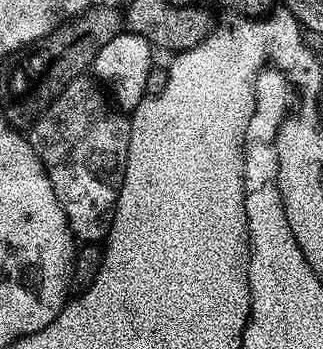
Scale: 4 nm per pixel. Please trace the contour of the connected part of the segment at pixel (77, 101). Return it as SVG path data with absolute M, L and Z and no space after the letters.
M82 75L70 82L70 86L66 86L66 90L62 90L53 104L32 123L27 137L50 178L50 186L62 210L68 215L72 235L80 242L100 242L107 237L112 225L112 213L116 210L116 199L124 181L131 126L129 117L110 103L105 89L95 79L88 79L87 75Z

